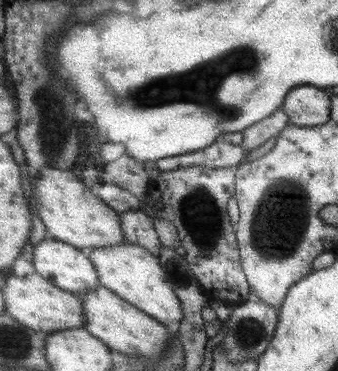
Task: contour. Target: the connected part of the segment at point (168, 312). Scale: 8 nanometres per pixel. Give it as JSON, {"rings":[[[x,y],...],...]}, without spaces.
{"rings":[[[118,244],[118,246],[106,246],[106,248],[96,248],[90,254],[90,264],[94,264],[94,270],[98,274],[100,286],[112,290],[116,296],[126,300],[128,304],[136,306],[138,310],[146,312],[150,318],[158,320],[166,328],[174,328],[182,322],[184,312],[182,312],[182,302],[178,300],[174,286],[170,286],[166,272],[162,270],[164,266],[154,258],[146,248],[136,246],[136,244]]]}

